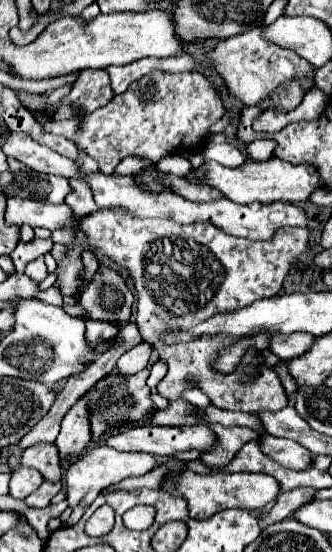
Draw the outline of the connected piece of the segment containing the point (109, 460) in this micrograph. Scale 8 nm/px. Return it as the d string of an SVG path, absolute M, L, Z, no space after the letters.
M95 446L89 452L85 452L79 460L75 460L67 468L67 502L69 502L69 508L73 510L73 514L67 520L67 526L75 524L85 514L89 504L97 498L97 494L103 488L117 484L129 476L143 476L151 472L155 466L157 466L157 458L147 452L119 452L109 446Z

